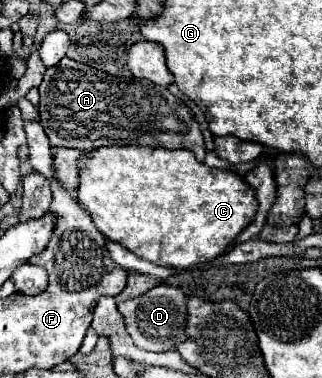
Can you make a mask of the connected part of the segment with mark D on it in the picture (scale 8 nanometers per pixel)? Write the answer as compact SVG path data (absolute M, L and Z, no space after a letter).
M159 283L155 289L123 301L117 305L119 313L125 319L127 333L135 341L139 349L145 351L155 351L155 353L165 353L165 351L175 351L179 343L187 339L185 335L185 325L187 325L187 295L181 287L169 285L169 283Z

